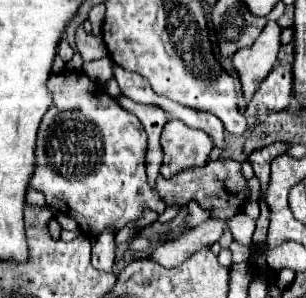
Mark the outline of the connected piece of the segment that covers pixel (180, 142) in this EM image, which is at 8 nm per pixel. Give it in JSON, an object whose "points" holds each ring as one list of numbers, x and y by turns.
{"points":[[180,120,168,122,162,130,164,162,160,174,164,174,164,178,172,178,186,168,206,164,212,144,214,142,206,132,188,128]]}

